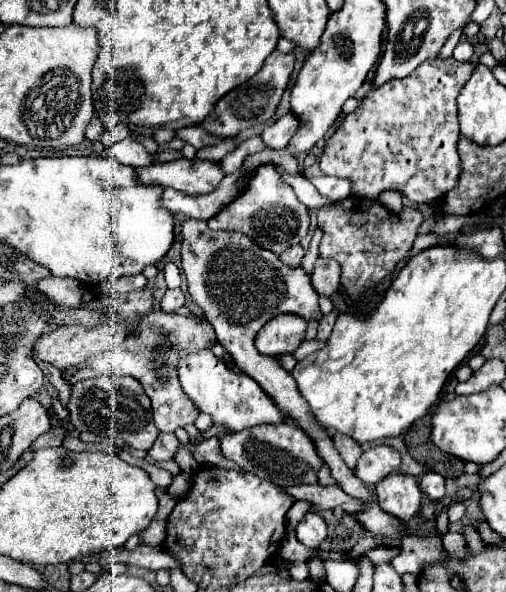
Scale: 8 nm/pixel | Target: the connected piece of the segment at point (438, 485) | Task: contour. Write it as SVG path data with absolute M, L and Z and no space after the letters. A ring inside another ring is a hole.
M425 472L421 476L421 490L425 492L425 496L441 500L445 496L445 478L437 472Z

